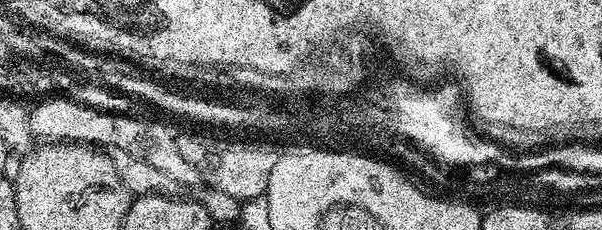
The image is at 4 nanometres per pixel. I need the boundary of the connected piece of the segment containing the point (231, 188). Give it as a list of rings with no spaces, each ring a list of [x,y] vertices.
[[[201,132],[205,134],[179,134],[178,137],[176,137],[175,143],[177,144],[177,149],[180,150],[181,156],[184,157],[186,161],[190,165],[192,165],[193,168],[197,168],[197,172],[199,173],[200,179],[210,189],[216,190],[217,192],[226,192],[228,196],[233,196],[234,198],[238,198],[240,203],[244,203],[249,201],[251,198],[255,197],[261,197],[263,195],[266,195],[267,189],[269,188],[269,176],[273,176],[273,164],[277,164],[277,160],[279,159],[279,154],[277,153],[277,150],[274,150],[271,146],[258,146],[255,142],[226,142],[223,138],[210,138],[210,133],[207,132]]]

